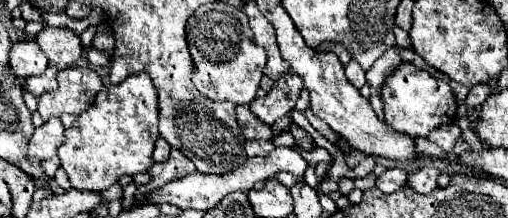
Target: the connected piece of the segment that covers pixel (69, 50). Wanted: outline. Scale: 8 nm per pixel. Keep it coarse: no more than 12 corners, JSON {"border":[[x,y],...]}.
{"border":[[43,27],[35,43],[57,69],[71,67],[83,45],[71,29]]}

